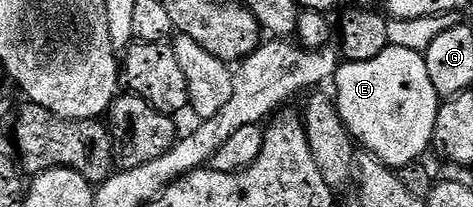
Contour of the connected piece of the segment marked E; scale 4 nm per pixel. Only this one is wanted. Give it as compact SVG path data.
M388 45L387 49L368 62L344 61L335 72L333 85L333 94L343 122L352 135L362 145L364 142L371 149L368 151L380 162L392 168L402 168L424 157L427 145L432 145L435 136L435 121L439 115L441 99L433 88L433 80L429 80L427 60L420 51Z

